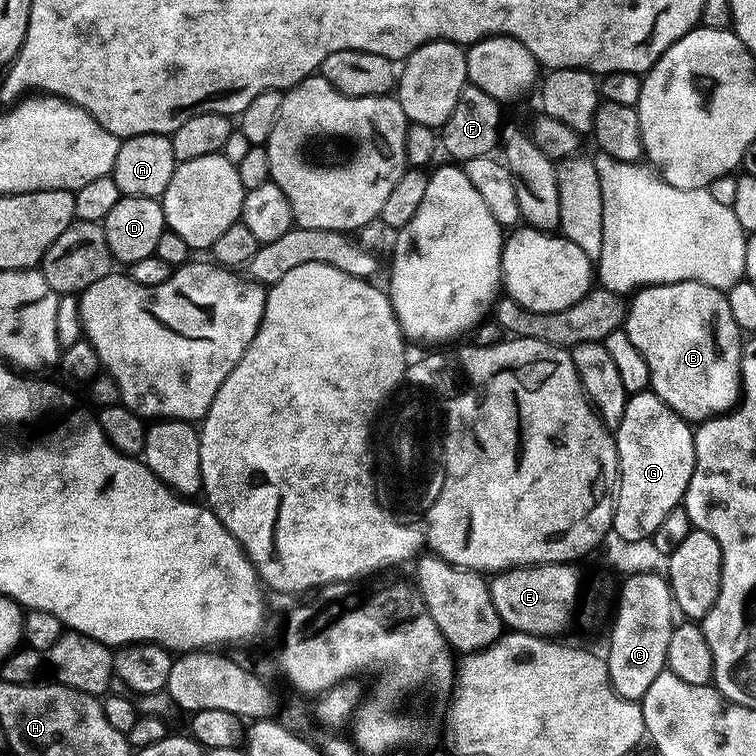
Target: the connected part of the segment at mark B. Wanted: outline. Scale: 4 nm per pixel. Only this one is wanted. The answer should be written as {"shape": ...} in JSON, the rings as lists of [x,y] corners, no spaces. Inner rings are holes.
{"shape":[[[683,280],[673,284],[649,284],[631,297],[626,308],[622,330],[634,342],[638,354],[646,358],[650,370],[648,383],[670,410],[674,410],[684,420],[703,422],[711,420],[736,407],[741,394],[740,353],[742,333],[734,314],[730,314],[730,302],[721,289],[706,286],[702,282]]]}

